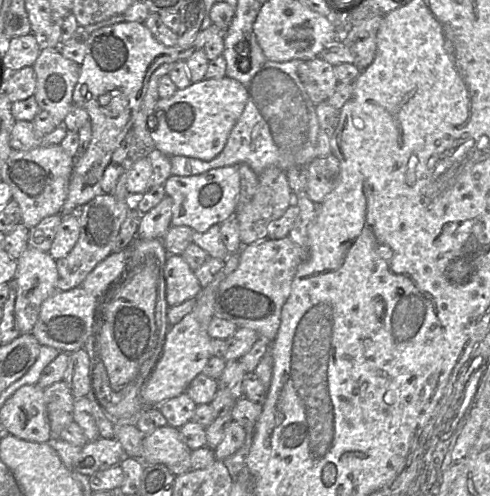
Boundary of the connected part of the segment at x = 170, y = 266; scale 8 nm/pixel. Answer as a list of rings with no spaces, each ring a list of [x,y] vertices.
[[[181,255],[167,256],[162,266],[162,276],[165,282],[165,299],[169,307],[195,299],[202,290],[194,271]]]

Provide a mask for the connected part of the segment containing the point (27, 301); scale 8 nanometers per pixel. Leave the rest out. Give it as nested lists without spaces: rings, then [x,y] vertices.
[[[28,247],[16,260],[17,271],[14,277],[16,299],[14,314],[17,327],[21,334],[30,333],[38,320],[41,304],[57,291],[58,271],[56,260],[49,253]]]

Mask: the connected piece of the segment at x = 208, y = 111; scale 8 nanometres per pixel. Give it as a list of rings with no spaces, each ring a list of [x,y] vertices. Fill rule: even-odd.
[[[230,77],[203,79],[178,89],[169,98],[160,98],[147,118],[155,150],[165,155],[187,156],[204,161],[215,158],[225,147],[229,134],[244,111],[246,88]]]

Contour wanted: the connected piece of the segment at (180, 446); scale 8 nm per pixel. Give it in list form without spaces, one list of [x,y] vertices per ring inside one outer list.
[[[164,426],[145,435],[142,442],[144,465],[164,465],[175,476],[191,470],[192,450],[184,443],[178,428]]]

